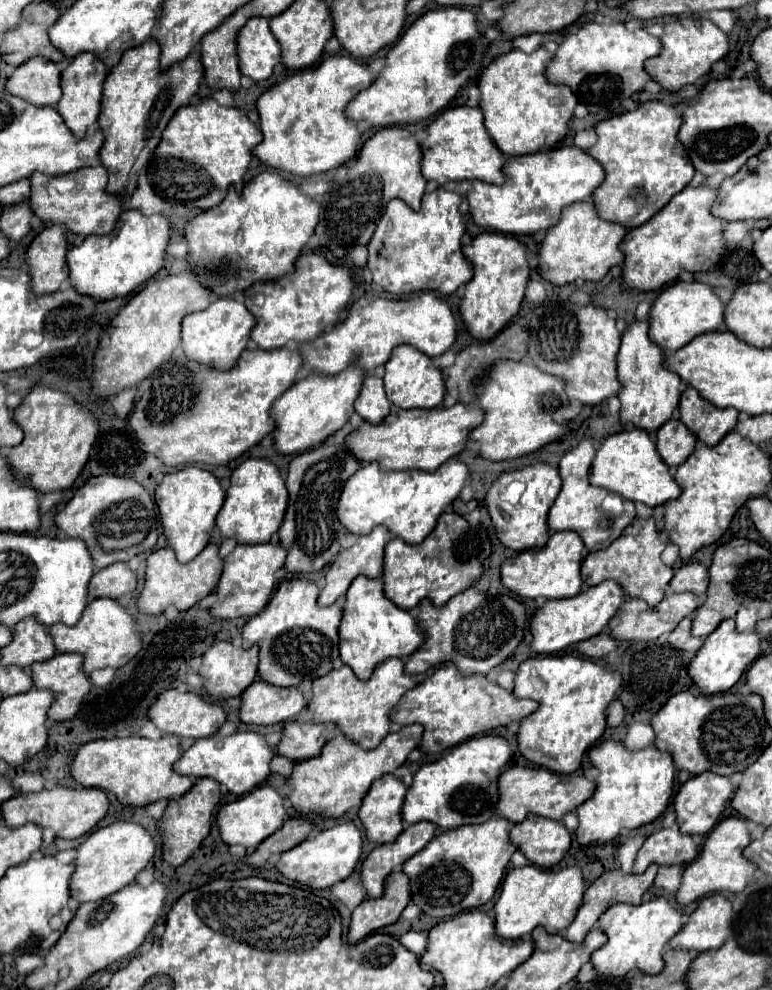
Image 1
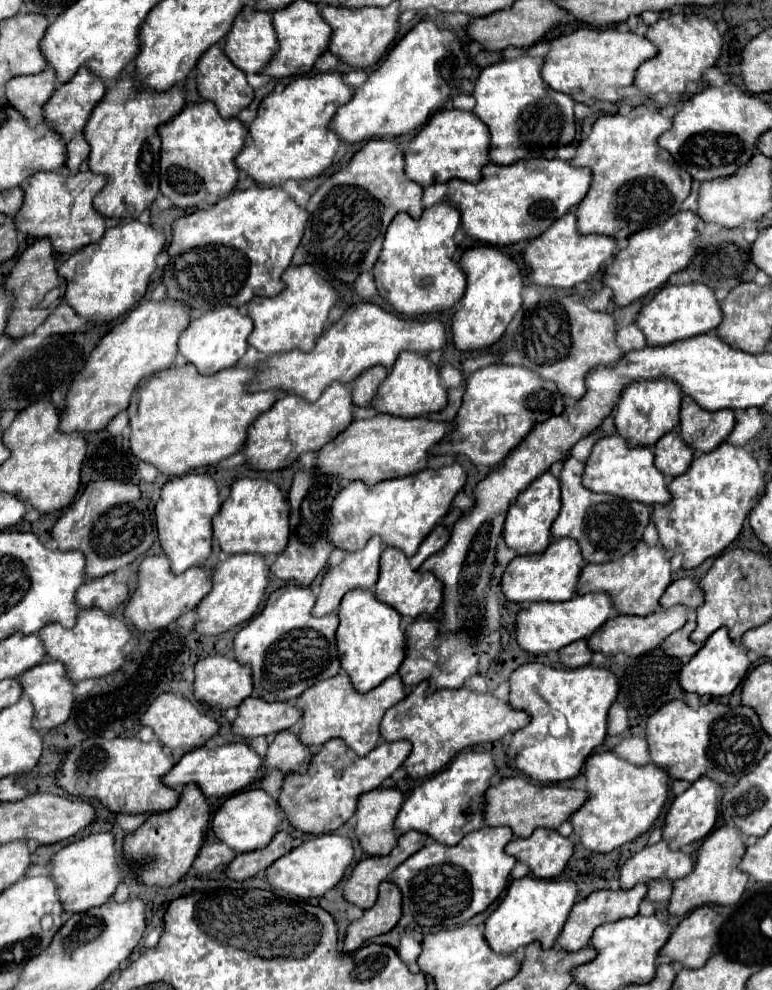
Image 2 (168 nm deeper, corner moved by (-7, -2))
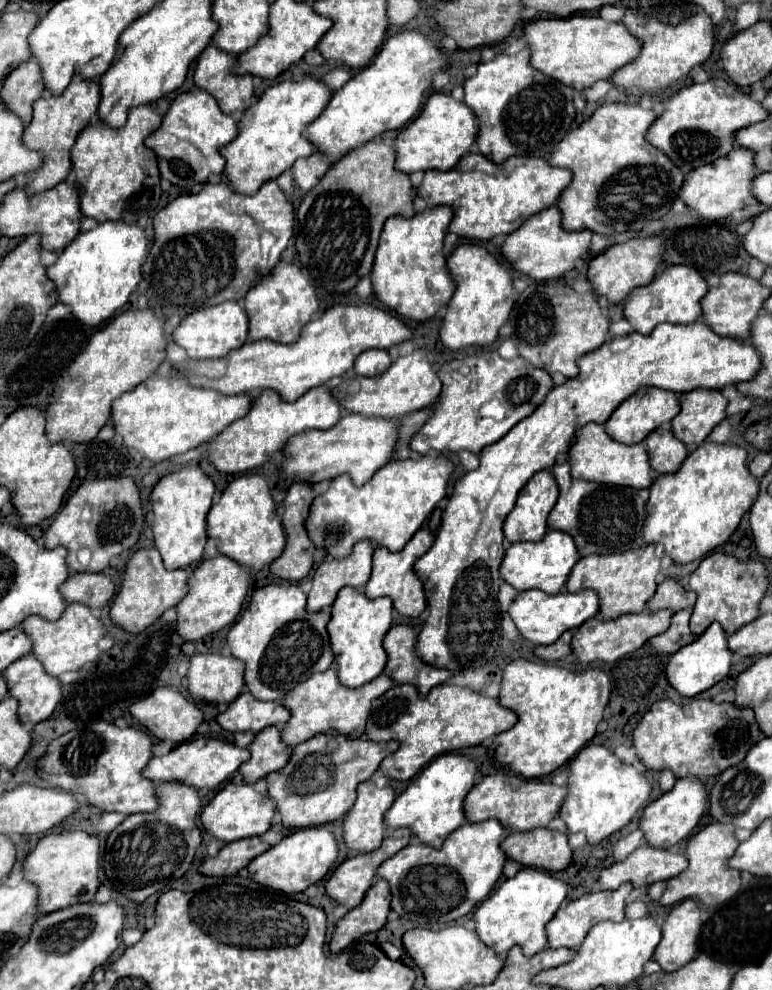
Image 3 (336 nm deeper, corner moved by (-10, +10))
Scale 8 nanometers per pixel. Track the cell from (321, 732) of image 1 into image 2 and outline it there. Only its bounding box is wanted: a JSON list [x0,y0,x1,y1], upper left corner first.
[264,730,314,772]

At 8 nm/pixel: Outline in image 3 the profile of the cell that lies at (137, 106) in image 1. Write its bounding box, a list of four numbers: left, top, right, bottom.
[71,106,161,224]

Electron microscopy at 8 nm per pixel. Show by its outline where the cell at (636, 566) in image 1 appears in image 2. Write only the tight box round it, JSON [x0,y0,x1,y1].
[578,540,672,616]

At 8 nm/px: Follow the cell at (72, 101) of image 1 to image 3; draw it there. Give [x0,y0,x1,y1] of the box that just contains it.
[23,74,101,196]

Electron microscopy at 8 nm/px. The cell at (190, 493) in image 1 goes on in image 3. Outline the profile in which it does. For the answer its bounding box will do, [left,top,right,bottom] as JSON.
[153,468,215,570]

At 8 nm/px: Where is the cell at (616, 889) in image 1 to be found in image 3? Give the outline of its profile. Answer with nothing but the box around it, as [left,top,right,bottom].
[547,884,631,950]

